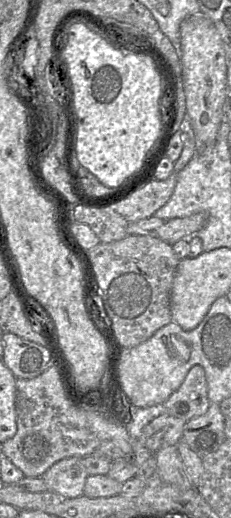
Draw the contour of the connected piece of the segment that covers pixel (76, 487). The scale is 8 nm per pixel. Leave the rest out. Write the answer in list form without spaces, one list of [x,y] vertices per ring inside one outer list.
[[[83,457],[64,458],[53,464],[43,475],[47,491],[67,498],[84,495],[89,476],[82,462]]]

